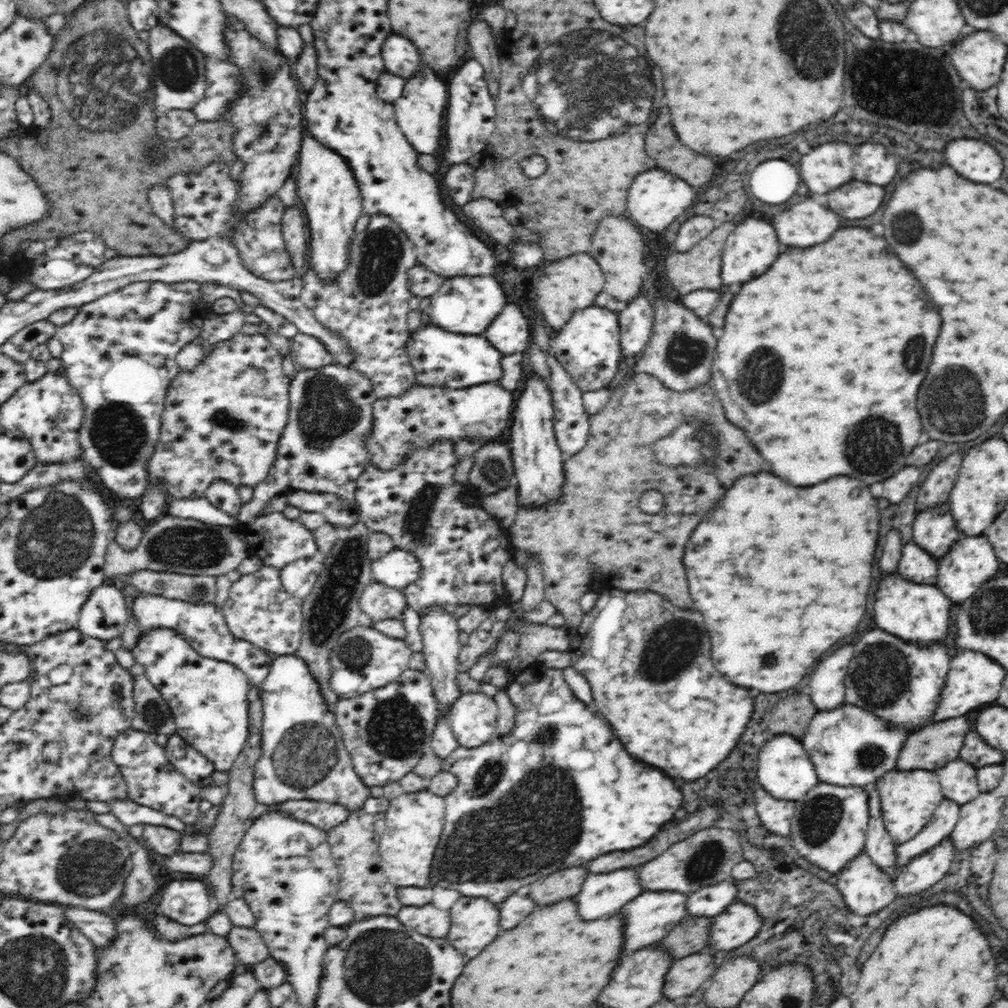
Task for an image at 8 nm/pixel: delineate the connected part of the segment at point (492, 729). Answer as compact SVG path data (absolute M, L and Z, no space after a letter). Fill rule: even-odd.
M462 693L452 705L448 718L459 746L477 748L498 735L498 706L484 693Z

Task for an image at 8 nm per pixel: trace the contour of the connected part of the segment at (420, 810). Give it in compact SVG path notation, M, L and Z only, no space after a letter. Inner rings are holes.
M427 790L420 792L402 793L390 802L390 808L386 814L386 830L379 838L379 857L381 858L382 866L388 868L384 870L386 880L394 887L416 886L424 888L428 886L428 878L430 878L430 868L432 868L432 860L434 860L434 852L438 848L438 840L444 828L445 814L445 797L436 796Z

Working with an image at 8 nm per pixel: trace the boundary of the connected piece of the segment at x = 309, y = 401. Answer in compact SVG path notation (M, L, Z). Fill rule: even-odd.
M338 363L322 366L318 369L299 370L289 385L289 418L288 426L284 427L280 437L274 464L264 482L253 488L252 498L243 503L237 520L240 523L249 523L260 517L260 512L267 508L274 496L282 492L305 490L306 492L330 492L348 503L355 502L355 488L357 478L362 474L366 465L370 463L366 438L372 432L374 417L372 404L376 395L371 384L364 375L350 366Z

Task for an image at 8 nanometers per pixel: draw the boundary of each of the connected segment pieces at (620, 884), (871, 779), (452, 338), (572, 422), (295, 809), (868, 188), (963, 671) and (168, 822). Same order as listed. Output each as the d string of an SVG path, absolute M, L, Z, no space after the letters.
M632 868L614 870L608 874L590 874L582 892L576 896L578 914L582 920L598 920L618 912L624 904L642 894L638 874Z
M844 703L840 708L818 712L802 738L804 749L814 763L819 780L836 786L871 786L896 769L896 760L906 738L920 728L894 727L874 713Z
M429 323L409 334L405 349L410 357L418 385L457 390L496 383L502 378L503 354L488 342L484 334L482 336L458 334Z
M552 352L552 355L547 355L546 366L550 372L550 378L546 382L551 392L555 410L553 426L555 437L564 456L574 456L586 446L590 428L590 415L586 412L585 406L583 405L583 393L574 385L574 382L572 382L572 379L568 375L568 371L558 362L554 352Z
M302 799L281 803L279 810L300 822L313 824L316 828L328 831L342 824L350 814L349 808L333 802L318 802Z
M864 182L844 184L828 194L830 210L838 212L848 220L860 220L874 214L882 206L882 202L884 202L884 188Z
M958 652L952 658L952 668L946 678L946 686L942 690L938 708L929 722L940 722L940 720L964 716L966 712L970 712L982 704L994 702L1000 694L1004 676L1006 676L1006 670L1000 664L994 664L988 656L984 656L980 652Z
M112 799L109 802L110 812L122 822L125 827L134 826L134 824L150 824L159 827L168 827L184 833L189 826L182 822L176 816L166 816L159 810L136 804L130 799Z

